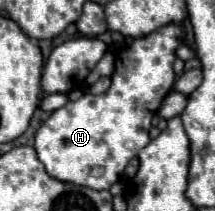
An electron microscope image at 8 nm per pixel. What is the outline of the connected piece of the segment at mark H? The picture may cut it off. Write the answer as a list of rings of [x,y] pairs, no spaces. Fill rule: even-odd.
[[[167,23],[145,37],[131,39],[125,47],[117,51],[117,57],[115,57],[117,67],[111,77],[111,87],[103,95],[85,93],[81,99],[69,101],[65,107],[51,113],[51,117],[35,133],[35,149],[37,149],[39,161],[45,165],[51,177],[59,181],[75,183],[75,185],[85,185],[91,189],[109,189],[113,183],[121,179],[127,163],[133,157],[137,157],[137,153],[149,143],[151,119],[175,83],[175,73],[173,73],[173,61],[177,59],[175,51],[185,43],[185,35],[187,33],[183,25]],[[95,165],[103,167],[103,173],[99,177],[91,173]]]

